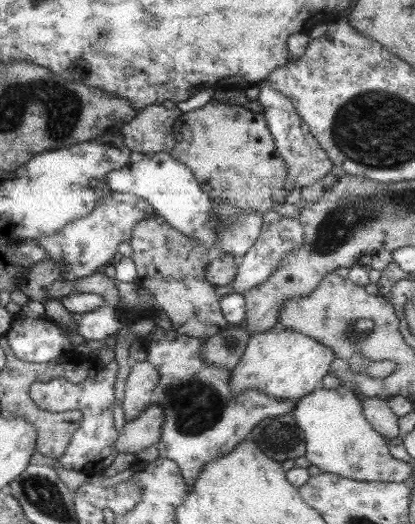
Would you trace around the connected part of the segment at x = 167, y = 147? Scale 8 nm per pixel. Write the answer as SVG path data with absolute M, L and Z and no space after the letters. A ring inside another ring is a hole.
M163 105L146 107L120 128L119 137L133 152L170 153L175 144L173 127L182 114Z

